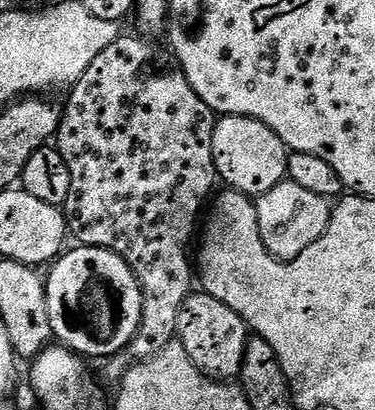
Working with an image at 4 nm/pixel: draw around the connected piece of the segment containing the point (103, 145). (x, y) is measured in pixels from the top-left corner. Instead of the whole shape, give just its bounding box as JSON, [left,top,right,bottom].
[56,35,216,383]

